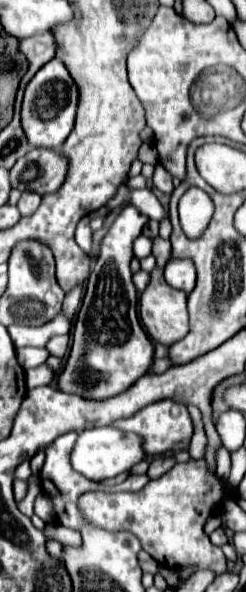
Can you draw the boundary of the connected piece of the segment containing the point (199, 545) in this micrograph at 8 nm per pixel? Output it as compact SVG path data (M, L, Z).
M191 460L187 464L175 464L161 478L149 480L139 492L85 492L79 498L79 510L83 518L109 532L129 530L133 532L147 554L151 554L165 568L195 566L211 568L217 574L225 572L225 556L221 548L213 546L209 536L203 532L205 520L221 510L221 502L227 496L225 484L211 474L203 460Z

